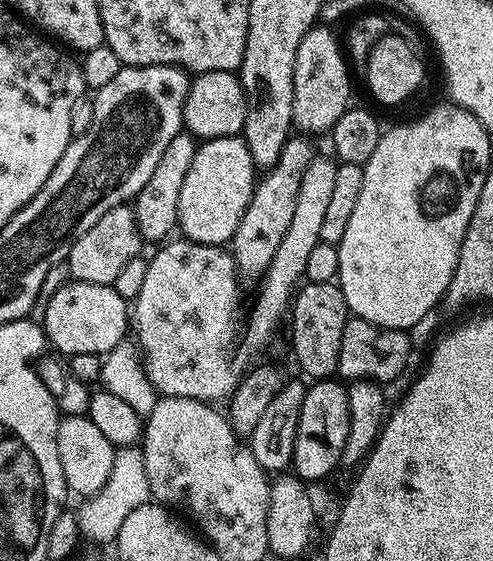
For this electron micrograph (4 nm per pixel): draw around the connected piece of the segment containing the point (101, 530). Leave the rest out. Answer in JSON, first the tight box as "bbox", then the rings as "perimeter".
{"bbox":[76,447,150,545],"perimeter":[[[118,447],[114,451],[111,472],[103,487],[93,496],[82,499],[81,508],[76,509],[82,537],[86,541],[94,540],[97,544],[112,545],[117,539],[123,522],[127,519],[127,514],[131,514],[131,510],[135,510],[141,504],[150,503],[150,500],[145,459],[140,447]]]}

